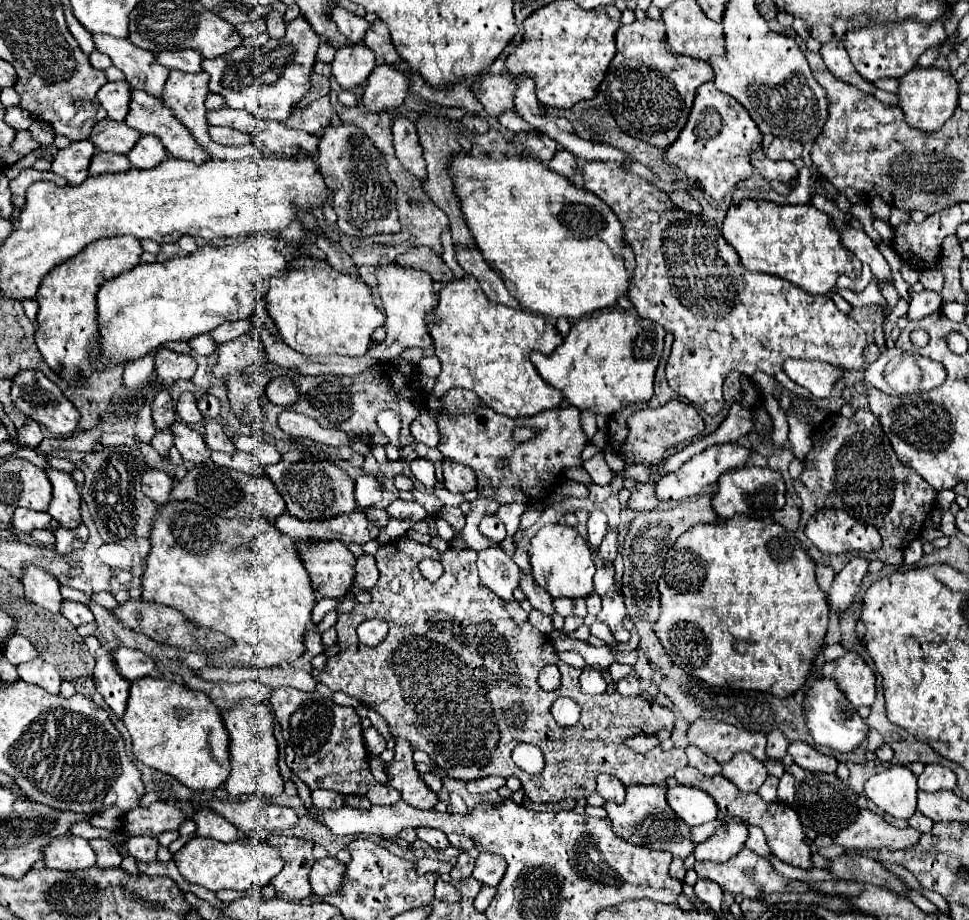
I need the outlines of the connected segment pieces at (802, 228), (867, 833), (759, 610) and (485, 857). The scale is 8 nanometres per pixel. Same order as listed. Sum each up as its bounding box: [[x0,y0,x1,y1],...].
[[721,199,861,295],[835,809,921,849],[655,515,829,697],[473,853,507,887]]

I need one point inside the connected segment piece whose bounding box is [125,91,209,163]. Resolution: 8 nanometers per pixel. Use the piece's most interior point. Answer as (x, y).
(146, 114)

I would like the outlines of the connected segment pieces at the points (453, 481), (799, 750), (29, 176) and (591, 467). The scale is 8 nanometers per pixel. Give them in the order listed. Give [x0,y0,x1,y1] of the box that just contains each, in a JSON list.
[[443,461,477,493],[789,741,839,773],[9,169,65,207],[583,453,613,485]]

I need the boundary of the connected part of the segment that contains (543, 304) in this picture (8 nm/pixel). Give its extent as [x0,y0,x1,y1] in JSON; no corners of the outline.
[449,153,635,319]

